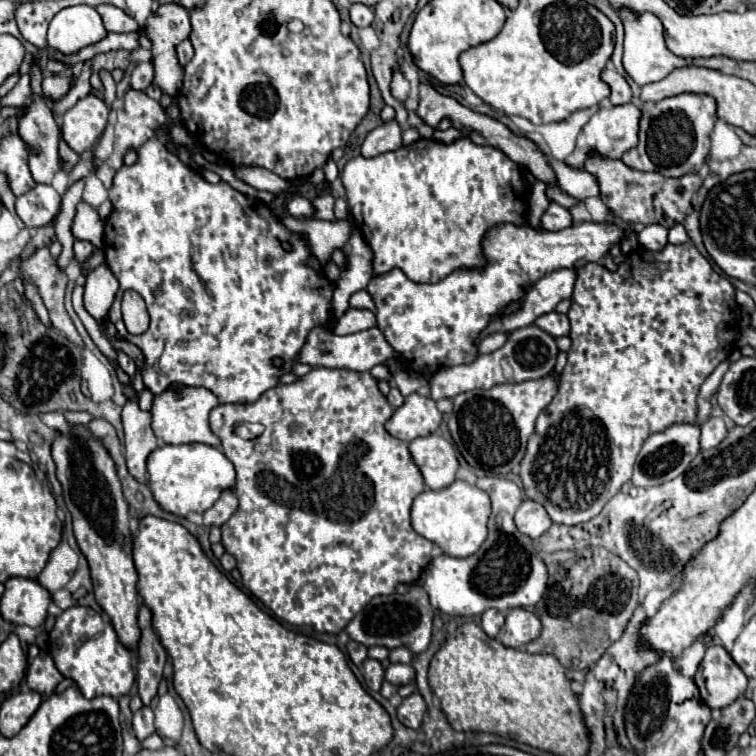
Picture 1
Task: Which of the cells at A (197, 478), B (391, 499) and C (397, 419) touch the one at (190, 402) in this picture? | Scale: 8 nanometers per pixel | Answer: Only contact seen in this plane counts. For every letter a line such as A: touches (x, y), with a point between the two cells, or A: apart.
A: touches (192, 442)
B: touches (210, 426)
C: apart

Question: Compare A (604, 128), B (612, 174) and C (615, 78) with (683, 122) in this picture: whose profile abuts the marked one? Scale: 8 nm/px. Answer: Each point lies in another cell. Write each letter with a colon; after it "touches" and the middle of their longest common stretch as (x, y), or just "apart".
A: touches (637, 135)
B: touches (656, 171)
C: apart

